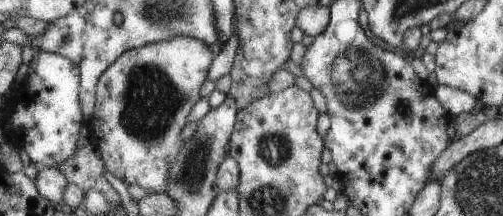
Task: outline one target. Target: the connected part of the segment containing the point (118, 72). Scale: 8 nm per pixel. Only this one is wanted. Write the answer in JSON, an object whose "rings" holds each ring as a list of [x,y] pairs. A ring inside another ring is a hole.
{"rings":[[[176,35],[172,39],[125,50],[102,72],[95,87],[96,106],[90,123],[93,126],[92,142],[110,174],[126,185],[137,184],[149,194],[160,193],[165,196],[169,186],[170,166],[177,152],[184,146],[178,138],[180,130],[184,126],[186,114],[198,98],[198,88],[206,78],[206,70],[213,62],[214,53],[201,40]]]}

